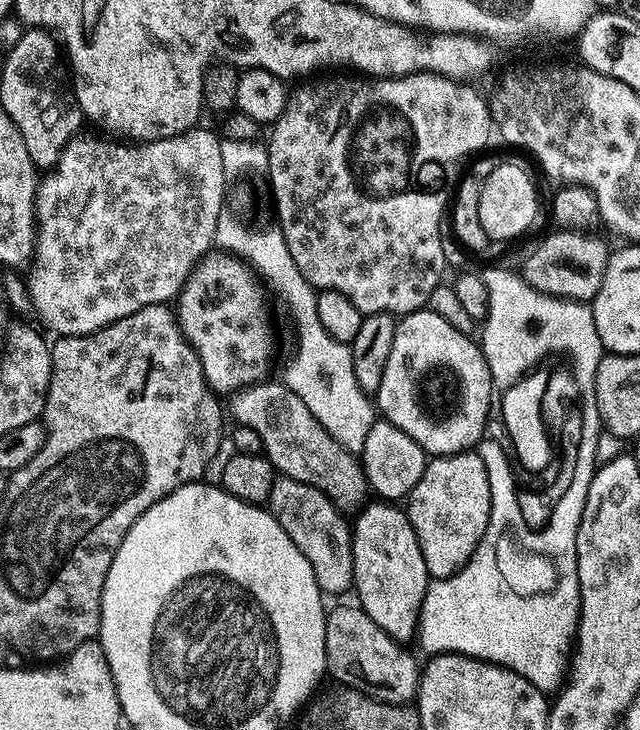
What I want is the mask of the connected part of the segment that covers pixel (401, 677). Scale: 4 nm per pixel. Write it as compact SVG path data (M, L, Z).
M346 604L327 615L326 618L326 672L333 676L337 685L353 688L364 692L373 700L383 704L408 706L417 699L420 690L421 665L407 652L407 647L401 646L391 636L385 634L367 614L363 608Z

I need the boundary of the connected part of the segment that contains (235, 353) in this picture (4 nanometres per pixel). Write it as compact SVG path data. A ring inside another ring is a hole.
M209 251L180 289L176 318L198 354L206 382L217 394L231 394L265 379L270 340L260 319L260 296L251 269L234 256Z

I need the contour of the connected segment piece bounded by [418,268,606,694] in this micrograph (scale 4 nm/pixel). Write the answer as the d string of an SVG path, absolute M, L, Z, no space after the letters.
M508 268L483 269L482 275L488 287L488 313L484 315L482 327L479 329L478 343L484 351L484 357L492 375L492 386L498 393L500 416L504 419L504 428L508 431L508 440L512 443L512 452L516 456L508 456L507 450L496 440L485 438L480 441L478 451L486 466L486 474L490 478L490 494L492 495L490 522L486 526L486 534L482 534L478 542L476 553L468 559L468 563L456 575L436 578L429 583L420 607L418 640L420 638L420 644L428 651L428 654L455 654L471 660L483 661L485 664L498 664L501 668L509 668L511 672L516 672L522 678L526 678L534 686L538 686L540 692L552 694L561 687L565 679L566 669L570 663L570 645L576 635L576 626L580 623L580 583L576 569L576 539L582 510L586 506L586 494L590 490L592 475L596 473L598 467L594 458L594 446L598 446L602 425L596 401L596 375L598 374L598 362L606 353L598 338L598 326L594 326L594 314L587 303L542 294L529 286L519 271L511 272Z

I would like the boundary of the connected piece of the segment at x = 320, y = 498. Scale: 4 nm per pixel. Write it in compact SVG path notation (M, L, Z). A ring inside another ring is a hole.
M277 475L272 481L272 492L266 501L272 516L290 534L290 542L302 550L302 554L310 562L310 570L314 570L314 578L318 582L321 593L344 592L353 587L352 571L354 570L354 554L352 553L352 530L345 513L322 494L314 486L306 486L306 482L298 482L289 476Z

